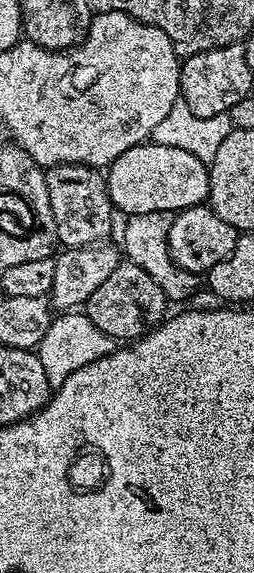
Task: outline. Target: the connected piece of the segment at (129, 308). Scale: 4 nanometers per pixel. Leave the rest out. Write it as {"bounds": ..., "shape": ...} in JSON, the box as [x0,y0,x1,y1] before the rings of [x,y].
{"bounds":[83,262,167,342],"shape":[[[119,262],[109,277],[95,289],[95,294],[87,298],[83,311],[114,342],[132,342],[166,319],[165,307],[167,301],[163,290],[146,270],[128,262]]]}

